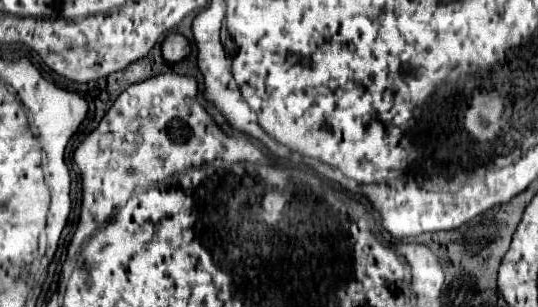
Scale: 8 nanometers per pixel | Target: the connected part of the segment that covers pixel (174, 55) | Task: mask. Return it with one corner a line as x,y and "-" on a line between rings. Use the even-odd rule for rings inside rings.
171,33
165,37
163,45
161,45
161,53
163,53
163,59
169,61
169,63
175,63
175,61
181,61
183,57
187,57
191,51
189,47
189,41
179,35
179,33

